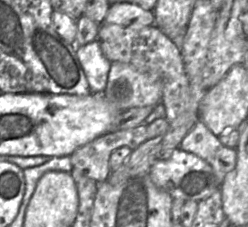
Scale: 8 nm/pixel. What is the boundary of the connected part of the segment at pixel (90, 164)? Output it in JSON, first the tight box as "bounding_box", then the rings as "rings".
{"bounding_box":[70,124,147,183],"rings":[[[147,124],[135,128],[112,131],[78,148],[70,155],[74,173],[90,178],[97,183],[107,181],[111,168],[110,156],[120,147],[134,150],[147,139]]]}

